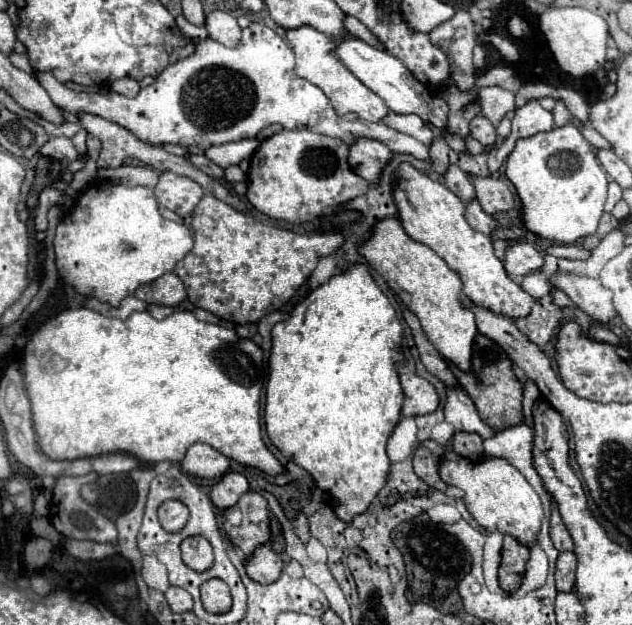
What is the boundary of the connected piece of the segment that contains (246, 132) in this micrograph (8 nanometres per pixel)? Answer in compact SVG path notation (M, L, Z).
M251 22L243 30L237 48L227 48L211 38L197 44L195 54L167 66L151 86L141 88L135 98L121 94L89 94L73 92L49 72L35 72L37 82L49 92L53 104L71 114L97 114L117 122L149 144L179 144L209 148L243 138L255 138L269 124L281 124L285 130L311 130L323 136L341 138L351 144L355 138L375 138L391 148L391 152L413 154L427 160L427 146L383 122L365 122L357 114L339 116L329 98L311 82L295 76L295 56L289 44L269 26Z

